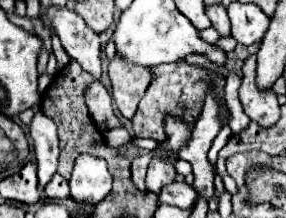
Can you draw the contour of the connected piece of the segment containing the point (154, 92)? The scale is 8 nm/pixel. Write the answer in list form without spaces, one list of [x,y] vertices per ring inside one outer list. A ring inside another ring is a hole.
[[[176,62],[176,64],[162,64],[158,68],[150,68],[154,74],[154,80],[150,84],[150,88],[146,90],[144,98],[138,104],[138,112],[132,118],[132,128],[134,134],[140,138],[154,138],[154,140],[162,140],[164,138],[164,114],[176,114],[184,120],[196,122],[200,112],[202,112],[202,104],[204,104],[204,96],[206,96],[206,88],[210,82],[218,84],[216,92],[222,96],[224,94],[224,80],[216,78],[214,74],[206,72],[200,66],[190,66],[184,62]]]

